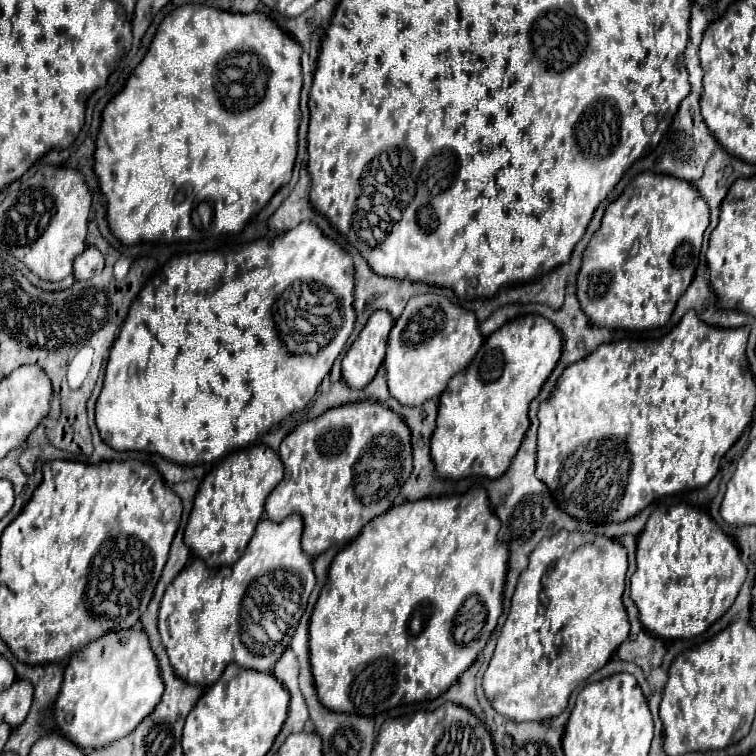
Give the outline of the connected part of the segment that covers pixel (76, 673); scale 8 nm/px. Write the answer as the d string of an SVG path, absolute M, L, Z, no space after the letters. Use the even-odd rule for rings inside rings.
M135 628L111 630L71 656L53 708L55 722L79 748L103 748L129 736L155 710L163 690L159 662L147 634Z

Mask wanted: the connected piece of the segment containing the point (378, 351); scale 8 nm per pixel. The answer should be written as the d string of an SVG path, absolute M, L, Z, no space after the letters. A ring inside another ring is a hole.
M377 310L351 344L343 358L343 380L351 388L363 388L373 380L385 358L387 336L393 328L393 322L395 320L391 314L387 314L387 310Z

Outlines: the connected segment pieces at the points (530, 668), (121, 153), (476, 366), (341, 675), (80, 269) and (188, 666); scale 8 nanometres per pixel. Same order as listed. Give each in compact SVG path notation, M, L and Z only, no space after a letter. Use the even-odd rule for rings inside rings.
M561 530L543 542L531 554L527 570L519 576L511 612L497 638L495 654L483 676L483 690L495 710L517 722L541 722L559 716L569 702L571 692L591 674L601 670L619 644L629 636L631 624L623 604L627 550L621 542L607 536L593 536L581 546L581 532Z
M185 4L173 10L157 28L153 42L141 60L141 64L133 70L129 76L125 88L117 98L113 98L101 116L101 128L97 136L97 150L95 150L95 172L99 176L101 192L107 196L107 220L111 232L123 242L123 244L135 244L135 242L145 242L145 240L177 240L181 234L181 240L187 236L187 232L193 230L191 218L193 214L207 206L213 220L209 220L211 230L215 234L223 232L239 232L245 222L251 218L251 214L259 212L271 198L273 194L289 184L291 180L291 170L295 164L297 156L297 128L301 122L301 112L299 112L299 92L301 92L301 46L285 34L273 18L261 12L253 14L233 14L233 12L221 12L217 8L201 6L201 4ZM241 52L249 54L249 66L237 68L233 66L231 54L239 56Z
M527 314L493 332L471 366L457 374L439 400L431 460L439 478L499 478L517 454L529 428L529 404L539 394L563 350L563 338L547 318Z
M479 486L465 492L457 502L455 496L441 496L441 498L423 498L423 500L393 506L391 510L387 510L387 514L381 514L379 518L373 518L367 526L363 526L361 534L347 548L343 548L331 562L329 578L327 578L329 592L321 592L309 622L311 670L323 706L345 714L377 716L399 706L405 696L409 696L409 702L415 700L423 702L443 694L475 662L477 654L485 648L501 616L501 598L503 598L505 576L509 568L509 546L497 540L497 532L499 532L499 518L495 518L495 512L491 510L487 492Z
M89 246L83 254L79 254L79 256L75 258L73 276L75 276L75 280L89 280L91 276L101 274L103 266L105 266L103 254L101 254L97 248Z
M297 514L283 522L261 520L247 550L233 566L215 570L193 560L167 586L159 610L159 634L179 678L211 686L231 662L259 672L273 670L315 588L311 558L299 546L301 534L303 518ZM249 638L259 646L249 646Z

